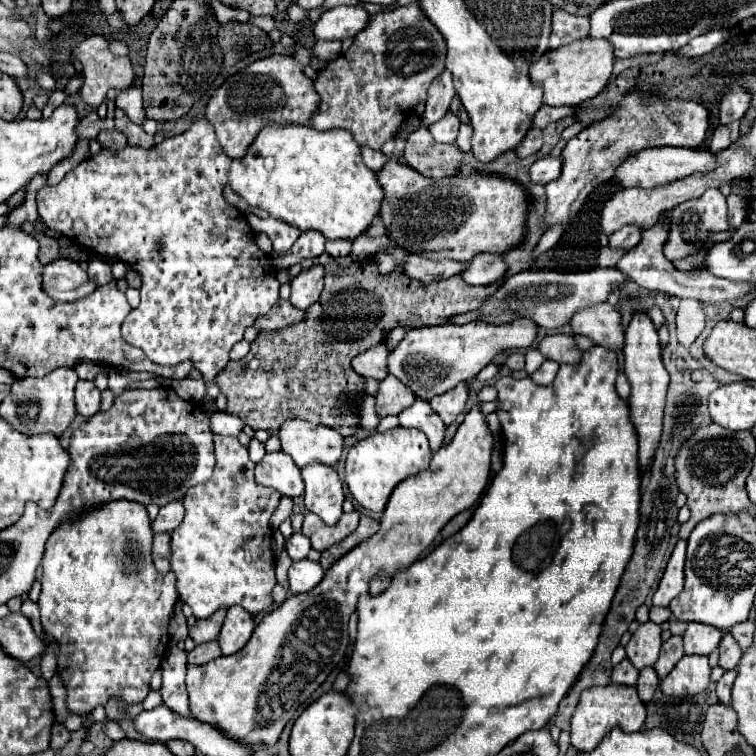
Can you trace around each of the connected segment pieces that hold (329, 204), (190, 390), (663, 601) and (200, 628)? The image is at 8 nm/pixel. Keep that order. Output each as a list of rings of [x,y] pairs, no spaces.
[[[268,125],[260,131],[246,157],[234,159],[228,183],[250,205],[268,211],[272,217],[286,221],[300,231],[320,231],[328,241],[348,239],[354,241],[366,233],[380,211],[384,189],[378,183],[376,171],[368,169],[362,161],[362,149],[352,133],[344,129],[316,131],[308,125]]]
[[[194,379],[174,381],[172,387],[182,399],[190,399],[190,401],[200,401],[200,399],[204,399],[208,395],[206,393],[206,383],[202,379],[200,381],[194,381]]]
[[[678,539],[672,557],[666,565],[666,571],[662,575],[662,581],[658,585],[658,591],[654,593],[654,605],[670,605],[670,601],[682,591],[684,587],[684,568],[686,560],[686,541]]]
[[[218,609],[218,611],[214,613],[214,617],[210,617],[210,619],[198,619],[198,621],[190,627],[190,637],[194,639],[194,643],[200,645],[200,643],[214,641],[214,639],[218,637],[218,633],[220,633],[224,615],[226,615],[226,609]]]

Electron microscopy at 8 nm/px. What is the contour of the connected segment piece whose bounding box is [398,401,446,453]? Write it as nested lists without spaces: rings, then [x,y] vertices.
[[[416,401],[412,407],[404,409],[404,413],[400,413],[398,419],[402,427],[420,429],[428,437],[432,453],[436,453],[442,447],[446,425],[440,421],[440,417],[432,411],[432,407],[426,401]]]

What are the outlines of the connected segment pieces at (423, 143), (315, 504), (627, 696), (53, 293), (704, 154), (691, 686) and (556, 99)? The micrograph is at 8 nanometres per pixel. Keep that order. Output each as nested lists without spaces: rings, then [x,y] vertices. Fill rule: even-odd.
[[[424,127],[408,137],[404,149],[406,165],[434,179],[454,177],[462,167],[462,157],[464,153],[460,147],[436,143]]]
[[[312,461],[302,469],[302,479],[306,485],[306,509],[316,513],[326,525],[336,525],[344,503],[344,489],[338,473],[330,465]]]
[[[608,683],[604,687],[592,687],[582,691],[578,707],[572,713],[570,741],[578,751],[592,751],[612,727],[620,727],[632,733],[632,731],[640,731],[644,721],[646,721],[646,707],[638,697],[636,687],[622,687],[614,683]]]
[[[56,259],[44,265],[44,291],[56,301],[78,301],[96,291],[88,273],[70,259]]]
[[[660,147],[636,153],[628,157],[614,173],[614,181],[622,187],[644,187],[654,189],[660,185],[668,185],[678,179],[686,179],[692,173],[706,173],[718,167],[718,159],[712,151],[698,151],[698,149],[680,149],[680,147]]]
[[[684,655],[666,679],[660,681],[664,695],[696,695],[702,693],[710,683],[710,665],[704,655]]]
[[[580,39],[556,49],[546,51],[532,67],[528,77],[532,83],[542,83],[546,105],[578,105],[586,99],[596,97],[612,75],[614,53],[612,45],[604,39]]]

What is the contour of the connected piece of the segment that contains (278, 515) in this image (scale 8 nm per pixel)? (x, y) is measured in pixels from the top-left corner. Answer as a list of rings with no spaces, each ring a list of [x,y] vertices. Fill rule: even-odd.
[[[282,497],[282,499],[280,499],[280,505],[276,507],[276,511],[274,511],[272,517],[270,517],[270,527],[276,531],[278,525],[280,525],[286,517],[290,517],[290,515],[292,515],[292,499]]]

